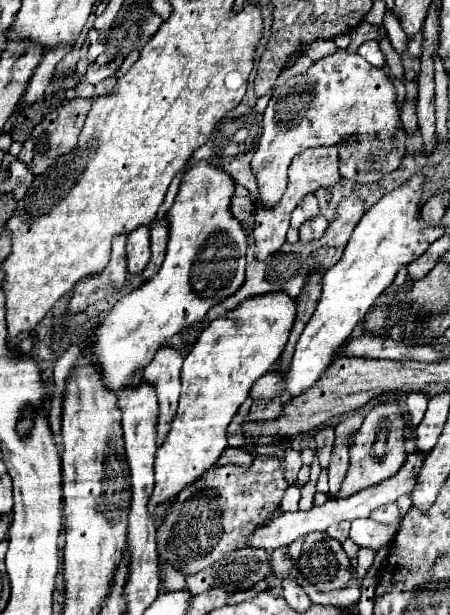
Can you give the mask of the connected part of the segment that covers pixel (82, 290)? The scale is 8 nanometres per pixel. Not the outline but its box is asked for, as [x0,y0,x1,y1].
[68,233,126,315]

